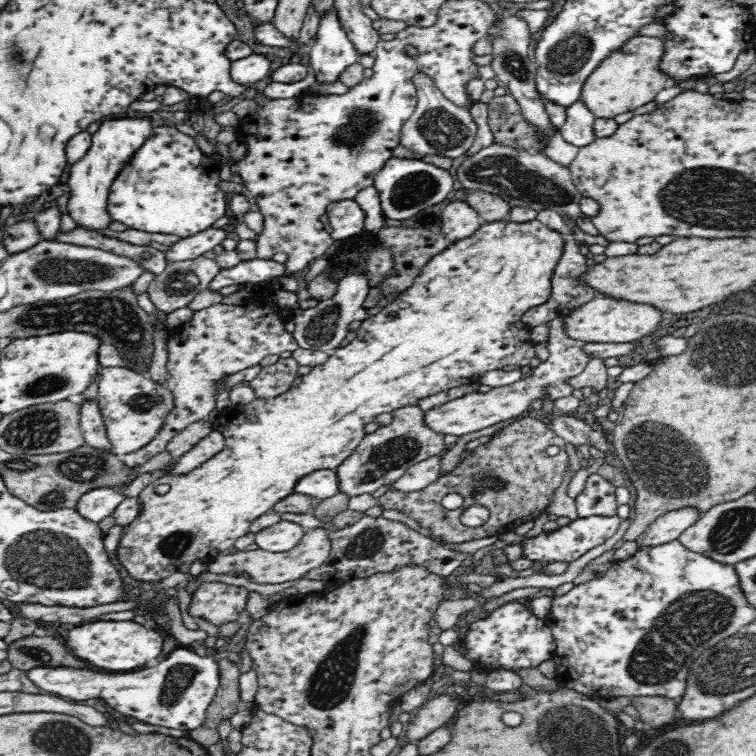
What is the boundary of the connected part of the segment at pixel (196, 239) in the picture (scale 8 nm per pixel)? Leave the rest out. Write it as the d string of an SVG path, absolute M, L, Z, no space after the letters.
M222 223L197 232L193 236L182 238L165 251L166 263L185 262L210 255L215 246L222 244L222 240L226 240L226 230L222 228Z

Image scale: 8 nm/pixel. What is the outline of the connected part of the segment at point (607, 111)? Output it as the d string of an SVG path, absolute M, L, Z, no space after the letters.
M634 36L632 40L628 40L624 47L620 48L618 52L612 52L610 56L584 82L584 88L582 88L582 96L580 99L588 105L588 109L592 109L592 114L596 115L596 118L614 118L616 114L621 112L628 112L638 108L638 106L644 106L648 102L654 101L654 97L660 90L664 88L672 88L675 82L672 76L668 75L662 67L660 62L666 54L666 45L664 41L658 37L651 36Z

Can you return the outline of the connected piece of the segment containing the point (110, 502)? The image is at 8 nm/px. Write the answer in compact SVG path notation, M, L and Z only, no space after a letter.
M100 488L90 490L77 502L76 512L88 522L100 522L111 516L115 506L125 499L116 488Z

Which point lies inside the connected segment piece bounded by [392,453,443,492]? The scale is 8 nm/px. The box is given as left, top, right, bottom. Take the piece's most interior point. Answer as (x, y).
(417, 477)

